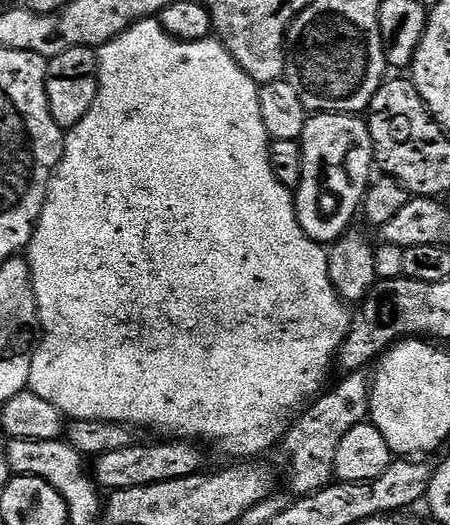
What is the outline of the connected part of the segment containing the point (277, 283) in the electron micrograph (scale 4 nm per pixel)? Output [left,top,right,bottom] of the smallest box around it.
[28,17,352,457]

